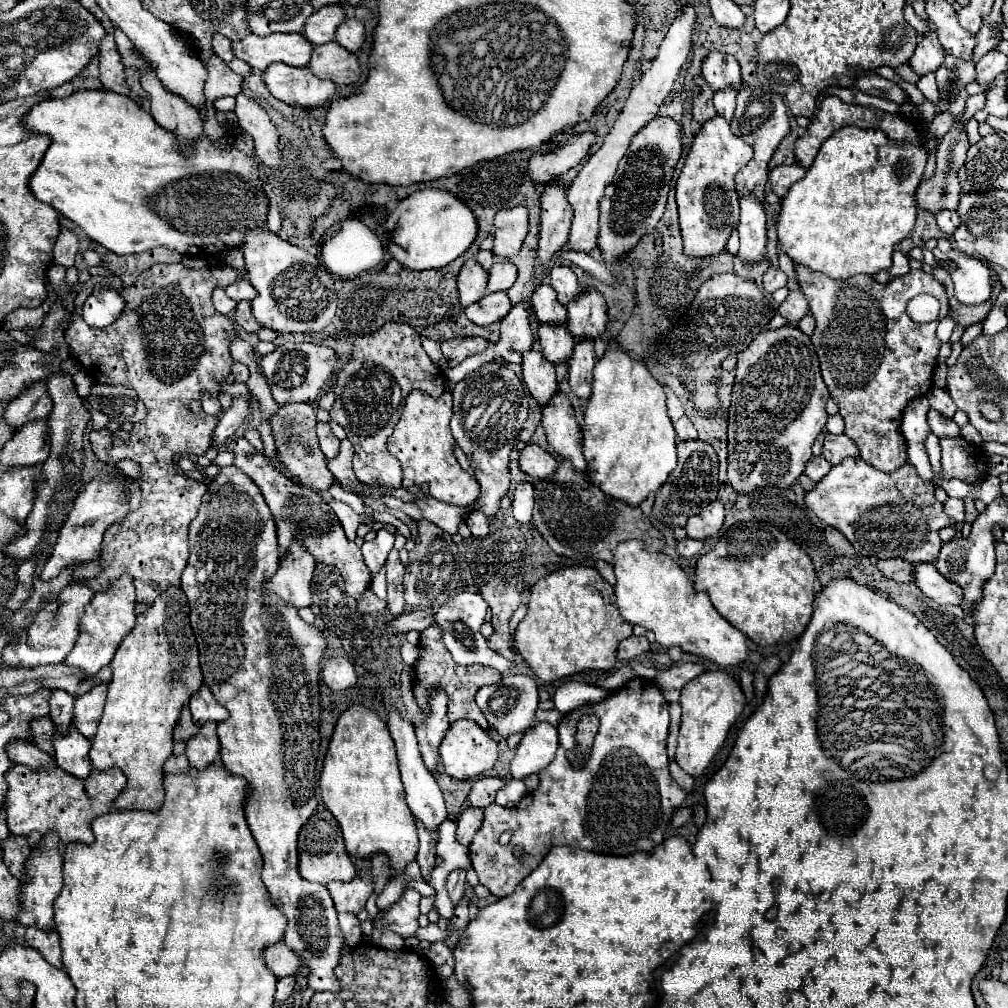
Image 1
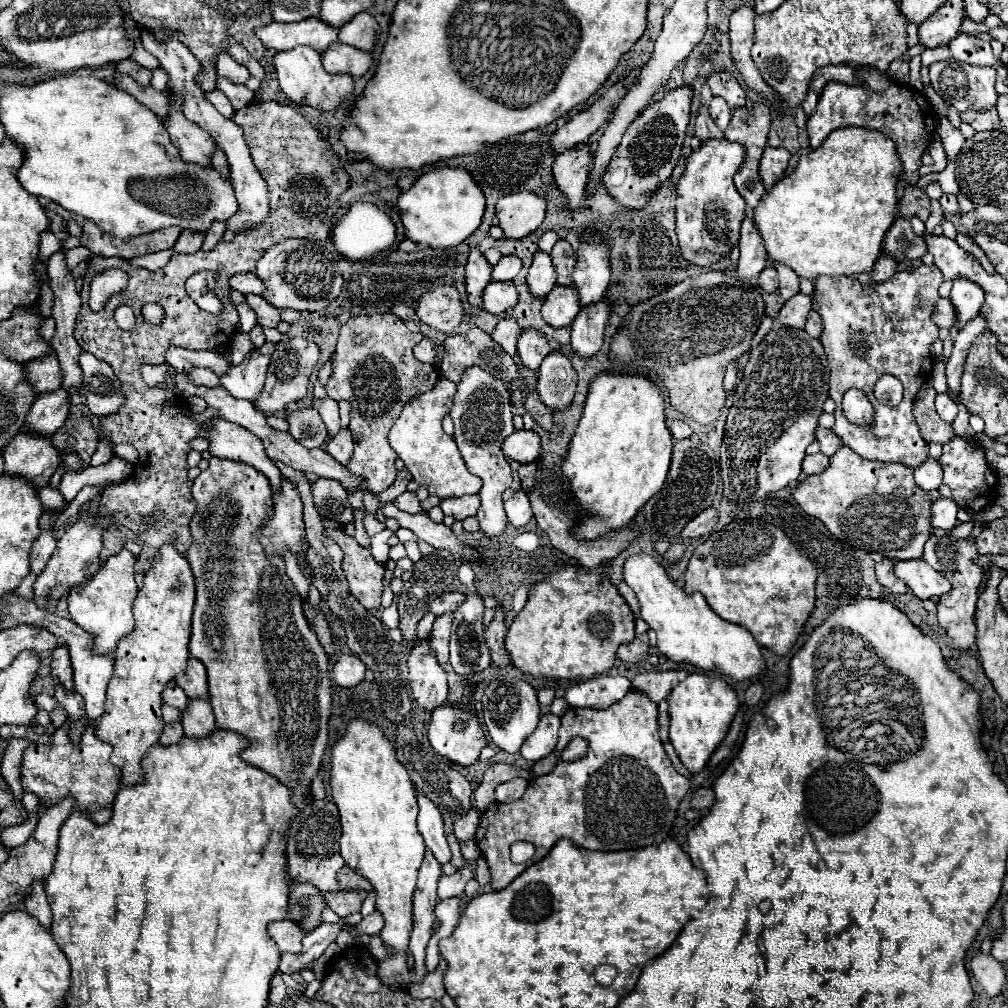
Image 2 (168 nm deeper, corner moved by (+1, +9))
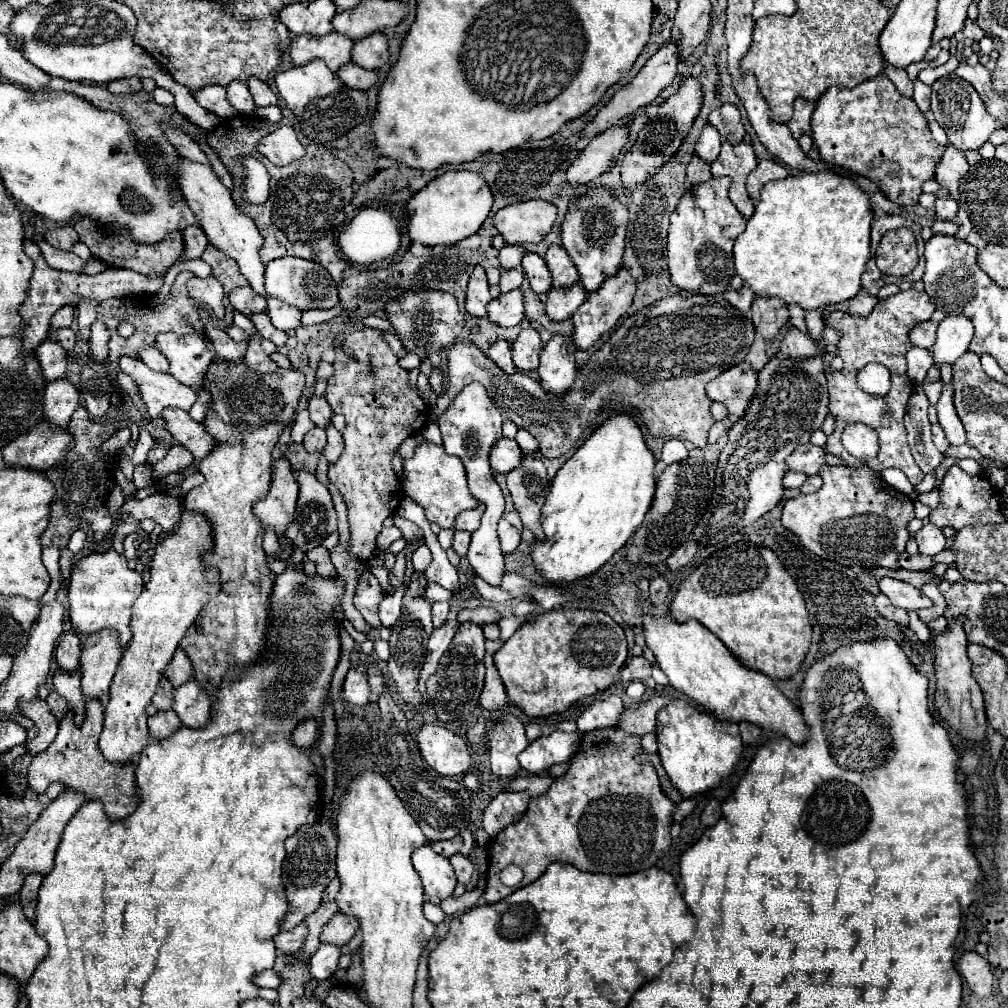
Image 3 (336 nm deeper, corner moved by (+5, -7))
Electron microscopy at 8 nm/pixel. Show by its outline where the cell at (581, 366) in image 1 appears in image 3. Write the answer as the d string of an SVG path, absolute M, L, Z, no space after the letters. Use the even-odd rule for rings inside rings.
M620 268L614 276L606 278L600 288L592 294L588 294L586 302L572 314L572 320L574 320L574 342L580 350L588 350L590 346L596 344L596 340L612 330L616 326L616 322L628 312L630 304L632 304L632 298L634 298L634 292L636 292L636 280L632 278L632 274L626 270L626 268Z

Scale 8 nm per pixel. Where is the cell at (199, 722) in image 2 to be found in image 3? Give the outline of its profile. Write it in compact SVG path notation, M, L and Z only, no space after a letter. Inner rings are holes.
M192 676L188 682L178 686L174 690L174 712L182 720L184 726L200 728L210 718L210 706L212 698L206 694L206 690L196 684L198 680Z

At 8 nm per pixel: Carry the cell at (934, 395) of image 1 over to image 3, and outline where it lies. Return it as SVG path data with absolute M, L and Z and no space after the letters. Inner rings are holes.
M934 424L932 426L932 440L934 440L934 444L936 444L936 448L940 450L940 452L946 452L948 450L948 440L946 440L946 436L944 436L944 430L940 428L940 424Z

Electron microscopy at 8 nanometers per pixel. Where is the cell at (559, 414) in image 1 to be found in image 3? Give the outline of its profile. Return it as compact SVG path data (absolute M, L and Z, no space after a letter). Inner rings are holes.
M554 334L542 348L540 352L540 382L544 390L562 394L566 392L574 378L576 378L576 360L574 360L574 350L576 344L572 344L572 336L562 336Z

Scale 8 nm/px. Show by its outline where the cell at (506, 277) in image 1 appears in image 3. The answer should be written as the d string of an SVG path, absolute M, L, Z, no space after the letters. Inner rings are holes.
M512 268L512 270L502 270L502 278L500 278L500 292L510 292L510 290L516 290L520 288L524 280L524 272L520 268Z

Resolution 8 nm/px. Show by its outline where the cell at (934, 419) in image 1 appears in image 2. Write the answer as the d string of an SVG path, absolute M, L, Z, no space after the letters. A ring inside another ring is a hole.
M930 384L920 388L920 392L916 394L916 400L914 400L914 416L918 422L920 434L928 444L930 442L946 444L948 440L952 440L954 428L952 428L952 424L940 420L936 408L934 408L934 398L936 398L936 390Z

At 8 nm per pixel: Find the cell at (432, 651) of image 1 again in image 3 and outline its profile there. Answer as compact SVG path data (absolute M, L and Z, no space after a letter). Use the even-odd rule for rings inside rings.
M434 602L432 606L432 620L434 620L434 628L440 628L440 624L444 624L446 616L448 616L448 602Z

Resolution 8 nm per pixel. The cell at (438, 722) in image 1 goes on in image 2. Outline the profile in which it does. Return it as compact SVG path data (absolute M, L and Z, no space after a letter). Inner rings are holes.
M426 640L408 652L408 668L414 702L428 712L444 706L448 698L446 672L432 656L432 650L428 648Z

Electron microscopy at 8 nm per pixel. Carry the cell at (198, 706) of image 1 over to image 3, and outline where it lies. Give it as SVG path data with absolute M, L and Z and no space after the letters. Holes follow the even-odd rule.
M182 648L176 650L176 654L170 660L168 670L164 674L172 682L174 688L178 688L180 684L184 684L184 682L188 682L192 678L192 664L190 664L190 660L188 660L188 656L186 656L186 652Z

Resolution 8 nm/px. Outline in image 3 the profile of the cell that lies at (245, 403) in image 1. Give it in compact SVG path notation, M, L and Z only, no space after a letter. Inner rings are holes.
M252 334L250 336L250 342L248 342L248 352L246 352L246 362L252 370L256 372L276 372L278 366L276 362L262 350L262 344L260 344L260 334Z

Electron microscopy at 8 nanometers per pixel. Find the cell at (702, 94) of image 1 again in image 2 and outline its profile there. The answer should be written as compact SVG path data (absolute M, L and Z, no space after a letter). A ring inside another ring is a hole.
M700 106L700 110L698 110L698 116L694 120L694 134L700 138L700 142L704 142L708 138L722 138L724 136L720 132L720 128L716 126L716 122L712 120L706 106Z

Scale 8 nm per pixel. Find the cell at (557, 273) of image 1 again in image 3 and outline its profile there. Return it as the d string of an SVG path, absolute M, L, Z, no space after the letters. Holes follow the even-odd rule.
M552 244L546 252L546 264L550 268L550 274L552 274L552 286L554 288L562 288L562 286L572 286L574 282L578 282L578 272L574 268L574 262L570 260L568 252L558 246L558 244Z

